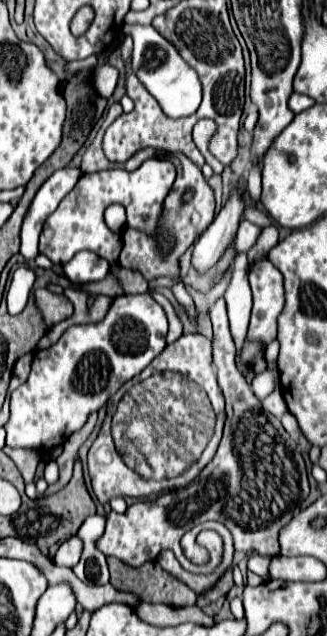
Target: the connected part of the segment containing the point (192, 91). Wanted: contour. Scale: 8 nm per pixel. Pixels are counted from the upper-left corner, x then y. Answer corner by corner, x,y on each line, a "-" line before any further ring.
151,25
123,27
123,31
131,33
135,43
135,51
131,55
131,69
137,75
137,79
147,87
147,91
157,99
163,113
171,119
193,115
201,103
201,83
197,73
183,61
177,49
165,37
161,37

